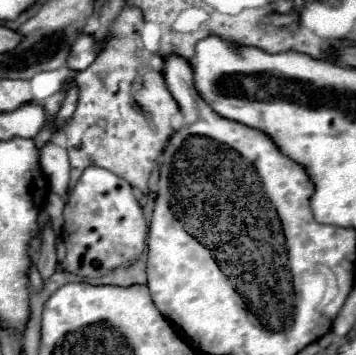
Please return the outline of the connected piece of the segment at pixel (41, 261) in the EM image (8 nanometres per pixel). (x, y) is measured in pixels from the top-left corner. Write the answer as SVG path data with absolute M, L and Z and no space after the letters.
M51 224L43 226L41 230L41 250L37 256L37 270L43 280L51 278L51 274L57 270L57 256L55 256L55 234L51 230Z

